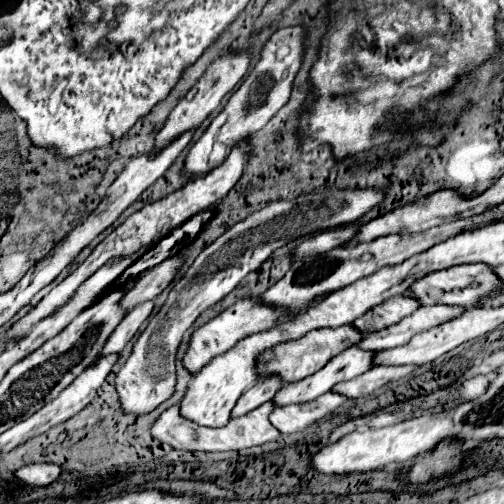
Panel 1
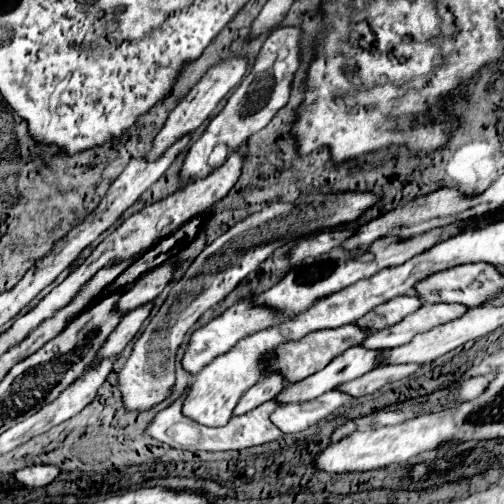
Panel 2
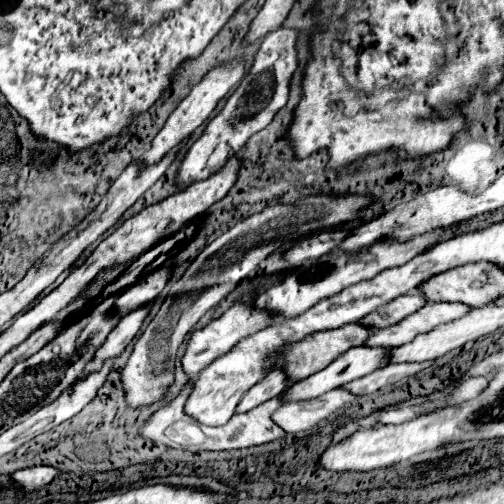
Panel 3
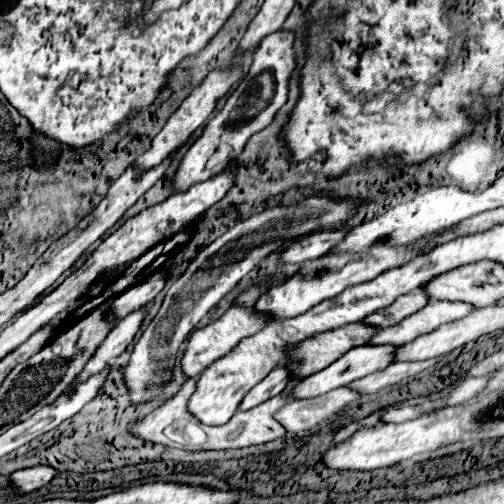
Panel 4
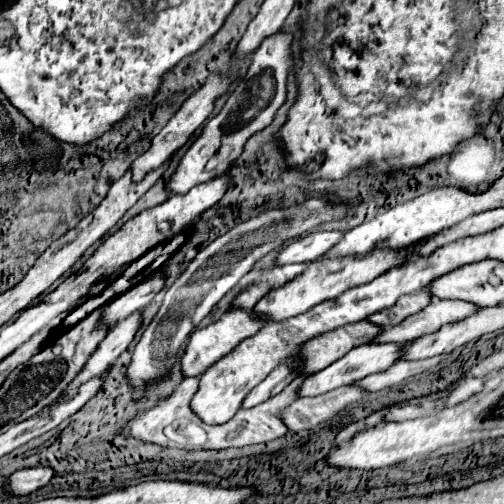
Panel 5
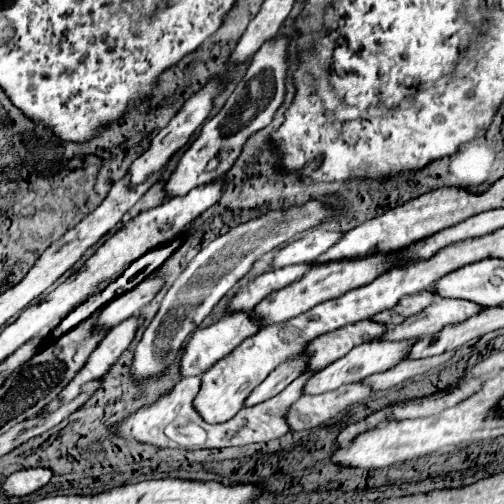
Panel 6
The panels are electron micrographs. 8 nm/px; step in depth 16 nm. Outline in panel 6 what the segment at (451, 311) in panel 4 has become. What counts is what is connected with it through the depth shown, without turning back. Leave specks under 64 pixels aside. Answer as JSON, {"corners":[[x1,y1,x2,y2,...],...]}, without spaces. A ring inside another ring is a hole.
{"corners":[[436,298,436,302,432,302,432,306,426,308,424,312,410,316,396,328,390,328,384,334,384,340,406,340,406,338,416,338,416,336,432,336,432,334,438,334,440,328,460,324,482,310,484,306,474,304,470,300]]}

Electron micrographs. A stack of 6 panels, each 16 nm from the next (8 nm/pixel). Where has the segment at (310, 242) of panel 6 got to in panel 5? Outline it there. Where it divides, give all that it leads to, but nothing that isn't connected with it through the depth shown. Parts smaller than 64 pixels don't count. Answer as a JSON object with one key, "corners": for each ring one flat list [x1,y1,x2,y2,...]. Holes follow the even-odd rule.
{"corners":[[314,230,302,236,300,240,288,244,282,248,276,256,276,266,284,264,300,264,306,260,316,260,320,258,328,248,338,244,342,240,344,232,334,232,334,230]]}

